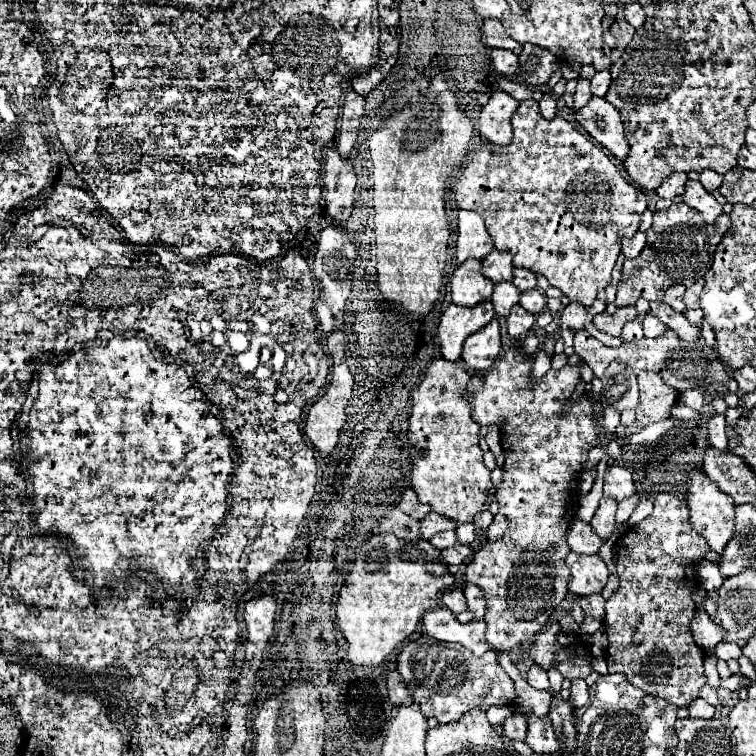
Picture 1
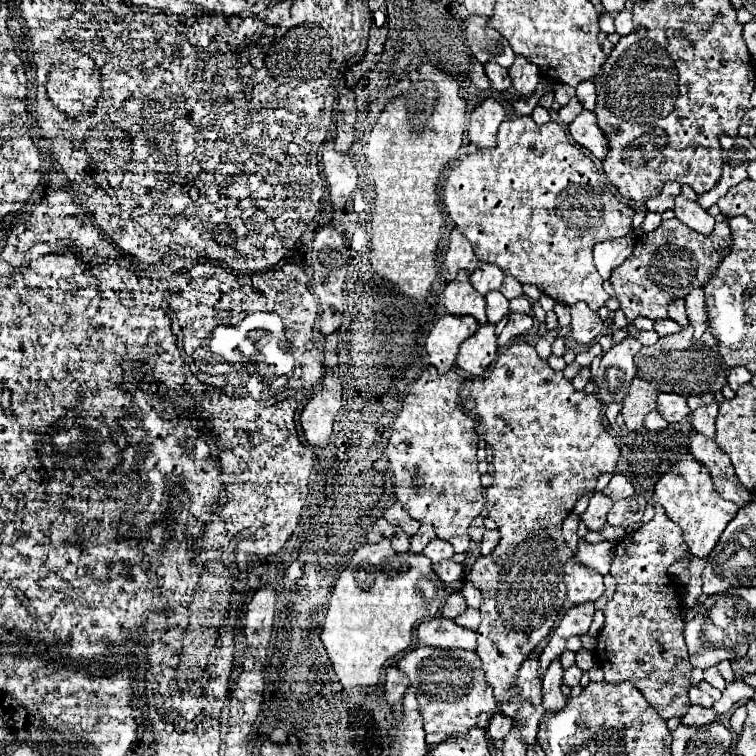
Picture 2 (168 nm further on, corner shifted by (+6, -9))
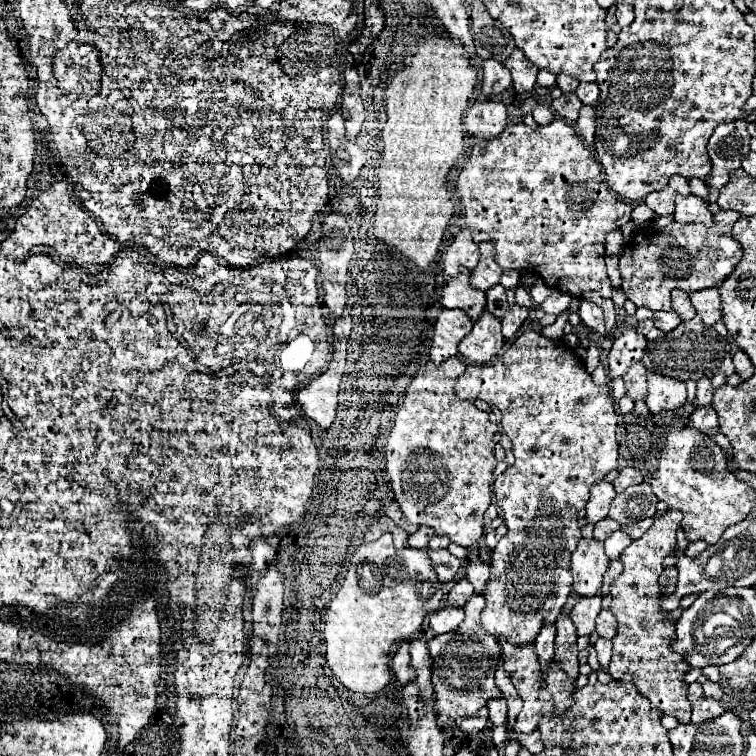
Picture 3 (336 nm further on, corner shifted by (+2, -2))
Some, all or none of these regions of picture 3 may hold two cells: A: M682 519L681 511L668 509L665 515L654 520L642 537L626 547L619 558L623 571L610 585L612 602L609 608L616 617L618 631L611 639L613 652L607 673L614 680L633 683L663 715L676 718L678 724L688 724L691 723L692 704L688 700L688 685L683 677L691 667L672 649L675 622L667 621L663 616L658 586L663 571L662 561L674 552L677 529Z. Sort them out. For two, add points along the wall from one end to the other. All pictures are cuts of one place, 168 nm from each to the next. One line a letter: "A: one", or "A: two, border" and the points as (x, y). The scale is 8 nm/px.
A: one

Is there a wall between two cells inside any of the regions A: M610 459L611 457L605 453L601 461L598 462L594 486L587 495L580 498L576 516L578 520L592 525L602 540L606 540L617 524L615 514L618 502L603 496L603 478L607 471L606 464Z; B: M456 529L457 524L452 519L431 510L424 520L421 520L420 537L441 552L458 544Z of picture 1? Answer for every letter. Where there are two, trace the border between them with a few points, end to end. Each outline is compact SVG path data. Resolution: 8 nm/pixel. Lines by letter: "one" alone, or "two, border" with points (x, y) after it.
A: two, border (602, 495), (589, 520), (590, 523)
B: two, border (455, 529), (437, 532), (429, 541)

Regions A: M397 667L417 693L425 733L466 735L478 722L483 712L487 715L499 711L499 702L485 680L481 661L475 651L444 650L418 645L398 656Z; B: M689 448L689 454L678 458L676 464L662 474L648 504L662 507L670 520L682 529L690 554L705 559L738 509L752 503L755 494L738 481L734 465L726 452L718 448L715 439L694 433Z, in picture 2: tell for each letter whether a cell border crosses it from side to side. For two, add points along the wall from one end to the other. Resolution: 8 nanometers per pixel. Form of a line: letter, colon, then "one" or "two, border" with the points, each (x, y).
A: one
B: two, border (690, 452), (706, 468), (719, 495), (725, 499), (730, 499), (739, 507)

